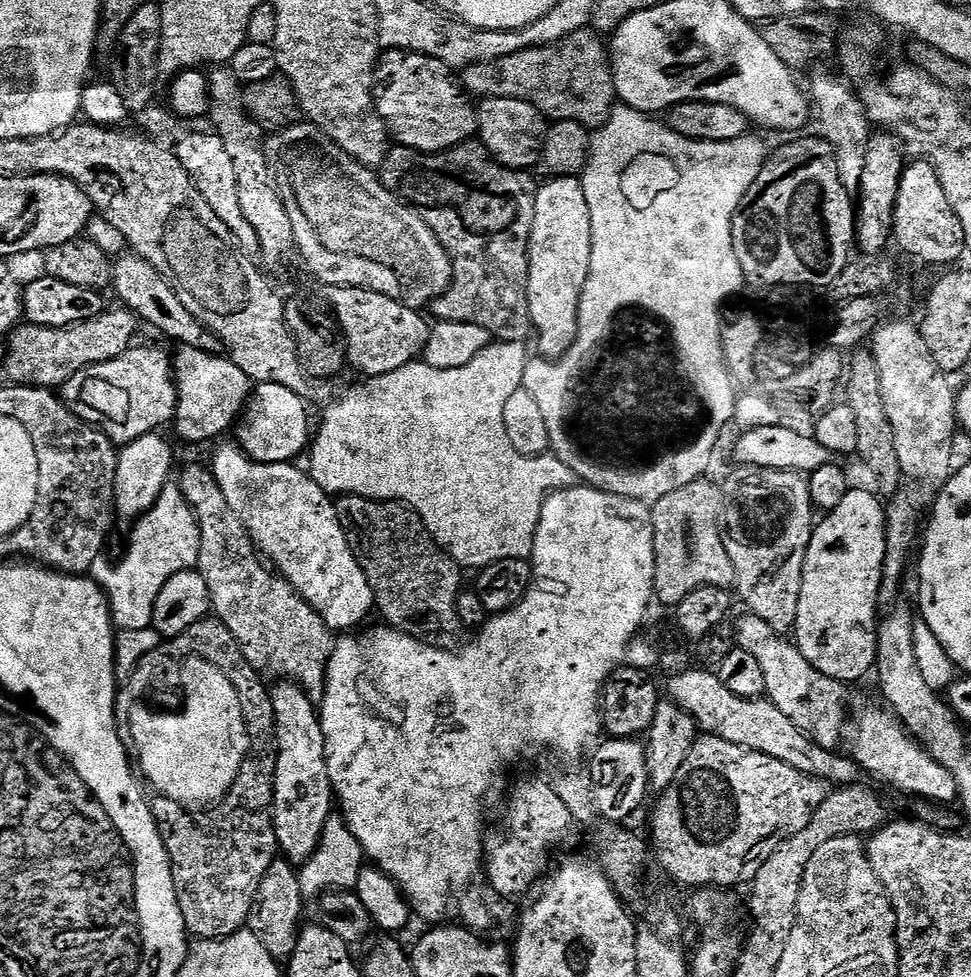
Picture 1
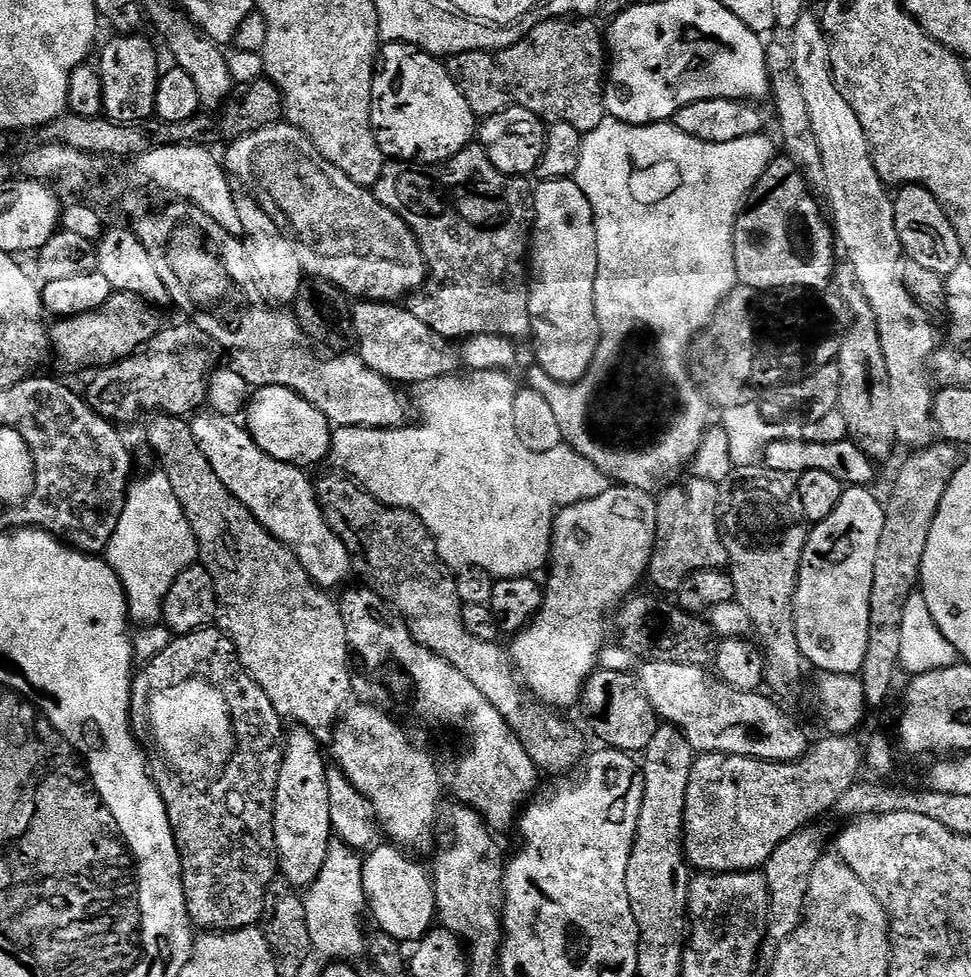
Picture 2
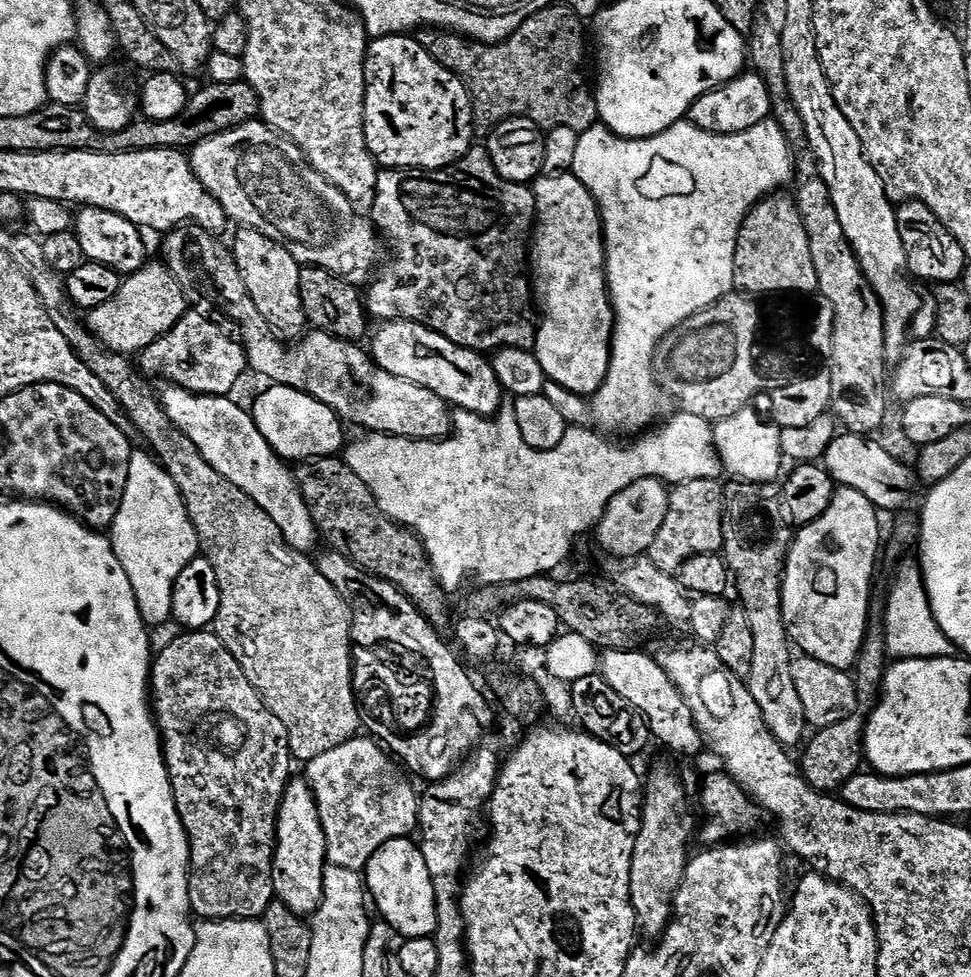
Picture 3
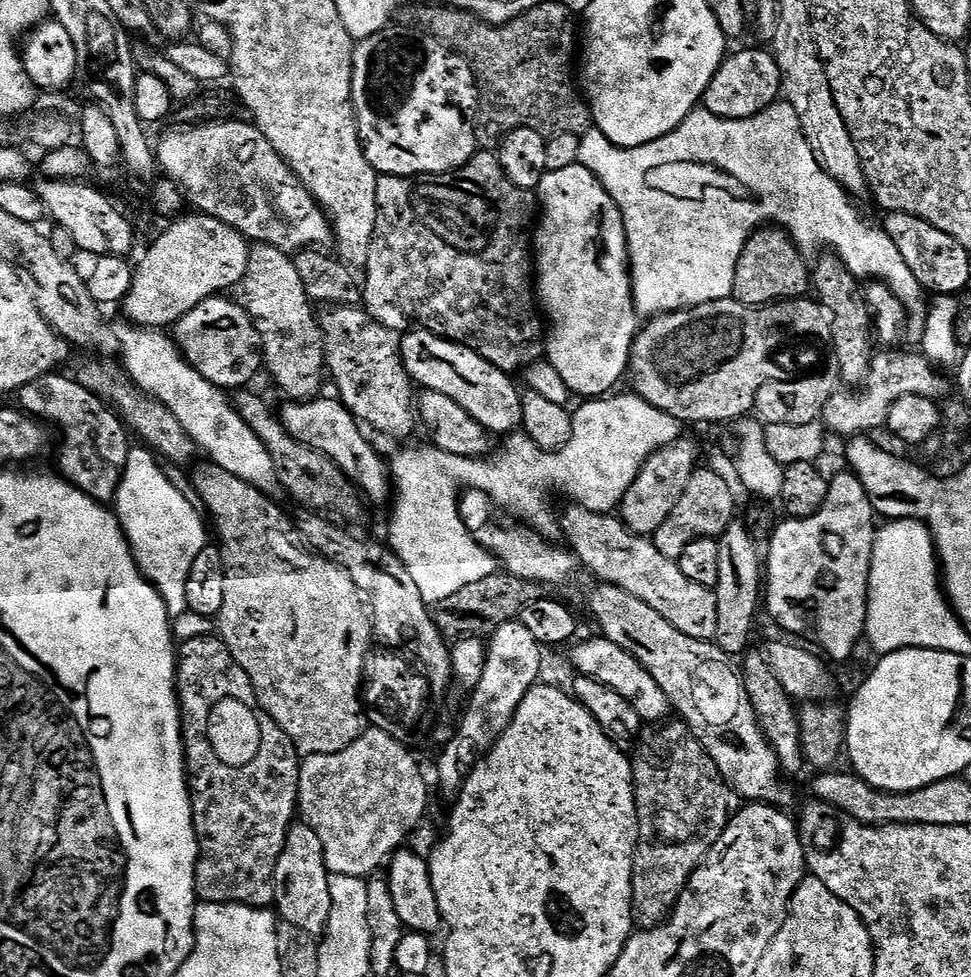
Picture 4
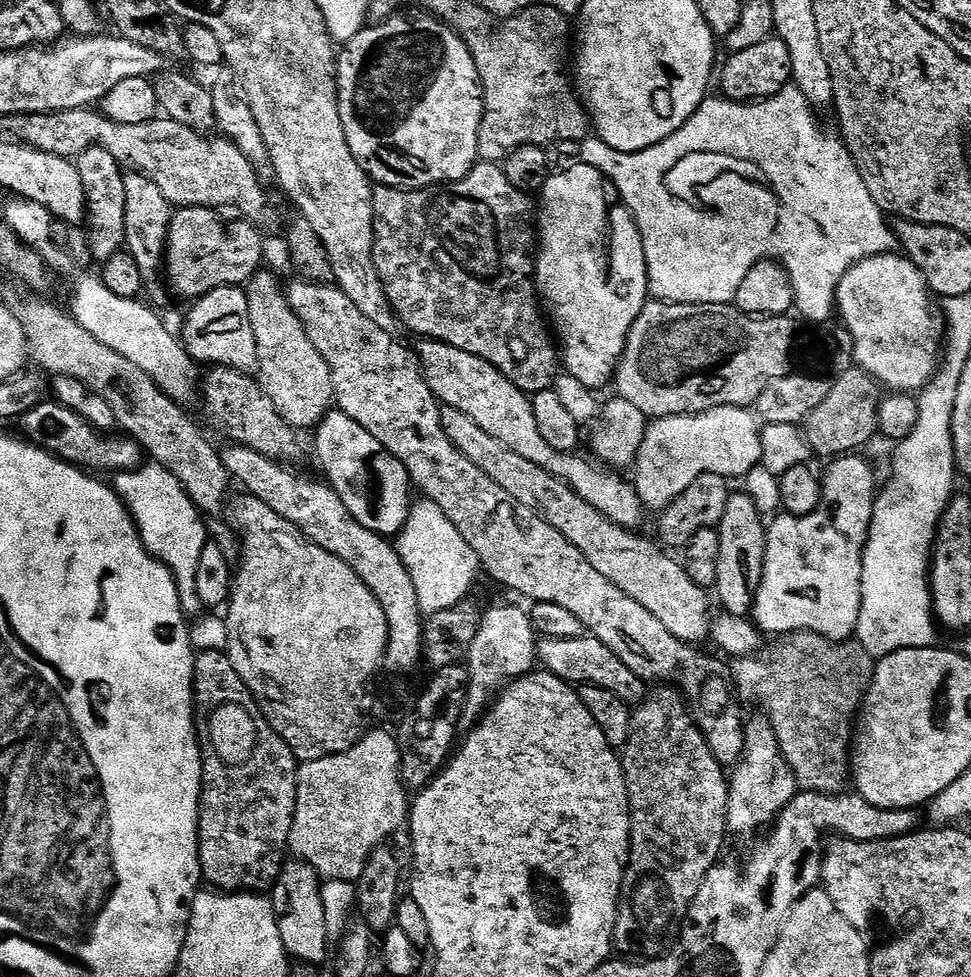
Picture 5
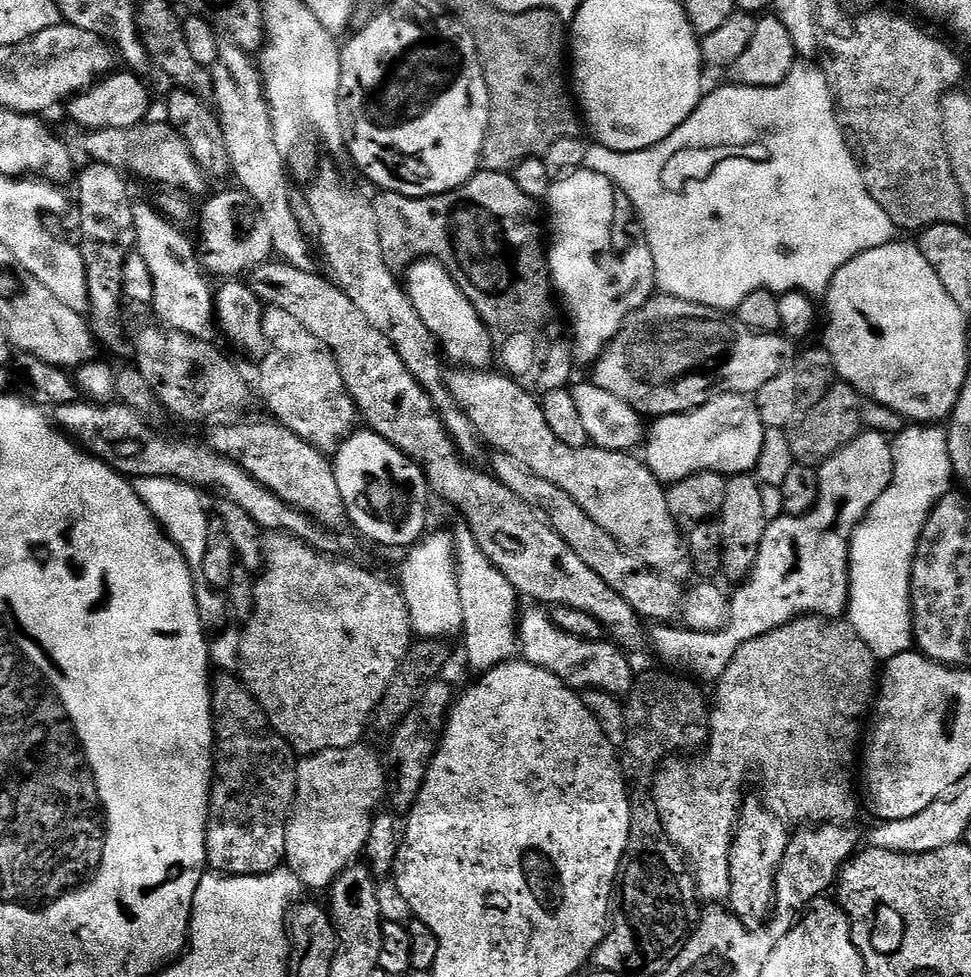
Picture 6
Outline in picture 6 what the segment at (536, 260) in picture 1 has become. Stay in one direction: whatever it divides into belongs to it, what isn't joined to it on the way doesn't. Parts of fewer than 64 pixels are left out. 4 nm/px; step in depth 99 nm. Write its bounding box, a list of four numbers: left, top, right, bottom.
[548,167,657,365]

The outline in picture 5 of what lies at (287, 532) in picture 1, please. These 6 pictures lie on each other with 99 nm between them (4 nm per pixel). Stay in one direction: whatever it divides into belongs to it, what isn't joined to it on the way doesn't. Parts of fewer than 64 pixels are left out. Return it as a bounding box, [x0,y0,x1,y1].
[70,272,194,402]

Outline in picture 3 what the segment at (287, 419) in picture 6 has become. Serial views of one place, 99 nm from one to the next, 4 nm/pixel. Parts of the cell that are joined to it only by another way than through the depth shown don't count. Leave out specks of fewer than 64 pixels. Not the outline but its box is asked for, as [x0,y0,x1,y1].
[231,228,308,337]

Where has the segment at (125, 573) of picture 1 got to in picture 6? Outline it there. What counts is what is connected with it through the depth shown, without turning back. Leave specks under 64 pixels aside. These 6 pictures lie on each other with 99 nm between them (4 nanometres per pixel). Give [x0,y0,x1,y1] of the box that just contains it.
[134,478,230,630]

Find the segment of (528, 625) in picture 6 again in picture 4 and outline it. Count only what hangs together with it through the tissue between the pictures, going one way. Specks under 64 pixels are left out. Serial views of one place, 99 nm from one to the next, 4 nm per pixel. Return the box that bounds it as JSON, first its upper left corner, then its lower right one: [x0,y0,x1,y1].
[571,638,674,726]

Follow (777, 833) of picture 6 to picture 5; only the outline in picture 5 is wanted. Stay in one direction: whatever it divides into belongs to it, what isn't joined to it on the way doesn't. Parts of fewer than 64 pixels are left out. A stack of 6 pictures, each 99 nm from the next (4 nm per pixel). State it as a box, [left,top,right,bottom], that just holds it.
[728,714,798,836]

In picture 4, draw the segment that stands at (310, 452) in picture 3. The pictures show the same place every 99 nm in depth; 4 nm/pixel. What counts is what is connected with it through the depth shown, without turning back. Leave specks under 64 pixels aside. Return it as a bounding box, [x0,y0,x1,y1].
[282,399,390,505]

